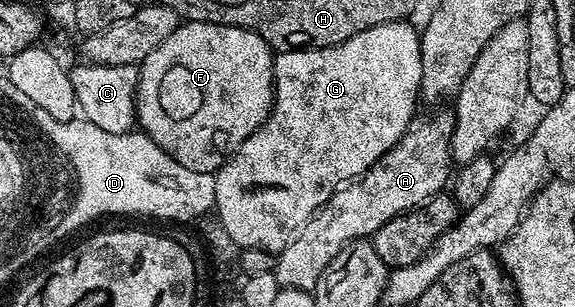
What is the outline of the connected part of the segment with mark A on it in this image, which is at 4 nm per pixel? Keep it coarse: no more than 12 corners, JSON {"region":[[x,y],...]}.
{"region":[[455,115],[408,126],[278,255],[280,287],[314,291],[346,242],[444,193]]}

